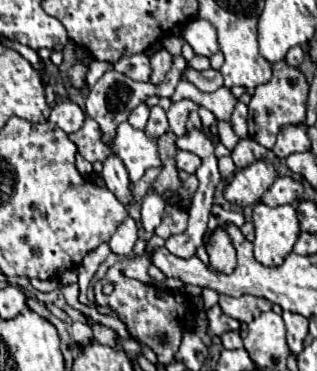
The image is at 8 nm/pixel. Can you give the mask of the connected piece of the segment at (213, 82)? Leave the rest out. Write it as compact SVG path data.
M187 69L183 73L183 79L191 81L199 91L203 93L213 93L219 87L223 87L223 77L217 69L207 69L207 71L195 71L195 69Z

